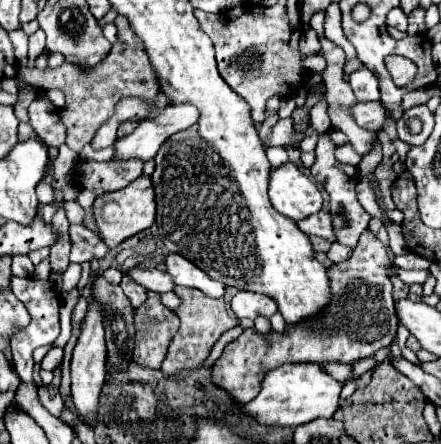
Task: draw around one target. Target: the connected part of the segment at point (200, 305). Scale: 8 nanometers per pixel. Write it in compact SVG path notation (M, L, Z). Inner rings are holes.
M176 287L174 291L182 299L182 305L176 309L176 315L180 317L180 329L174 335L174 339L170 341L168 353L162 361L162 371L168 375L182 371L182 369L192 369L192 367L202 365L206 361L206 357L210 355L214 343L220 339L220 335L239 325L238 319L228 317L222 297L212 299L212 297L206 297L202 291L190 289L190 287Z

